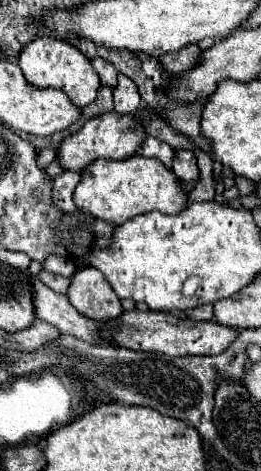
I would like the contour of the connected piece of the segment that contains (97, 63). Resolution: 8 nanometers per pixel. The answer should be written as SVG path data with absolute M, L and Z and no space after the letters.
M95 57L95 59L91 59L91 65L97 71L97 75L101 79L101 85L115 87L115 83L117 83L117 71L115 71L115 67L111 63L107 63L101 57Z

